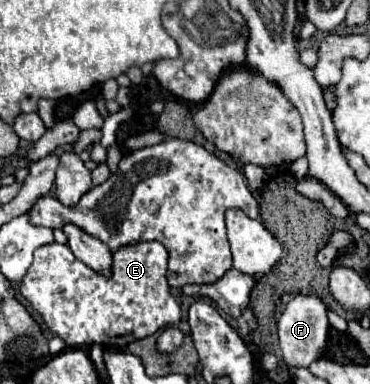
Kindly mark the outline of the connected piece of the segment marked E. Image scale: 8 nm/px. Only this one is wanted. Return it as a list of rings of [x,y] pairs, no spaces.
[[[52,242],[40,246],[34,252],[34,262],[22,280],[20,292],[32,304],[32,308],[42,314],[46,326],[56,336],[60,336],[68,348],[84,344],[90,346],[94,342],[102,346],[124,348],[134,340],[152,336],[154,332],[176,326],[182,320],[180,304],[170,294],[170,286],[166,282],[166,262],[168,262],[168,252],[160,242],[138,242],[134,246],[126,246],[114,252],[112,278],[102,278],[100,274],[94,274],[84,262],[80,262],[68,246]]]

